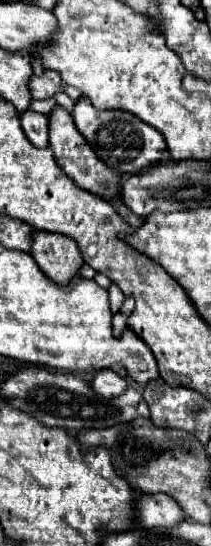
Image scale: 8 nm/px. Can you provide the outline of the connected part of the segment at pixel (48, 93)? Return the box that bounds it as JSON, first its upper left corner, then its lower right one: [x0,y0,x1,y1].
[30,70,62,100]

